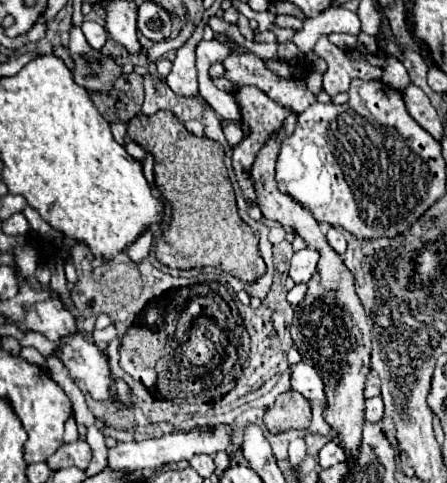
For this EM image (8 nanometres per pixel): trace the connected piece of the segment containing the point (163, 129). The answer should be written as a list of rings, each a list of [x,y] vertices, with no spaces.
[[[169,111],[137,115],[127,123],[127,135],[155,159],[155,185],[171,207],[171,221],[155,243],[155,257],[175,269],[219,267],[243,283],[265,273],[259,255],[259,235],[239,217],[235,193],[223,165],[223,149],[217,141],[195,137]]]

